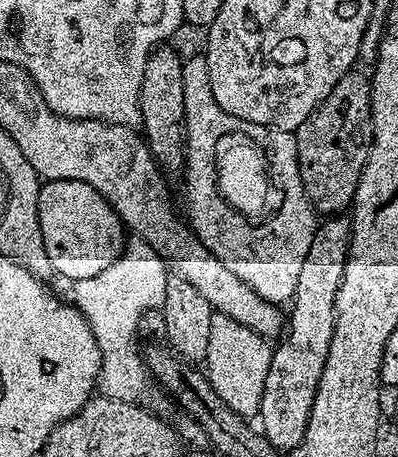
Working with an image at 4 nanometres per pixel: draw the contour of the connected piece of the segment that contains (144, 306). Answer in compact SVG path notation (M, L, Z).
M133 241L122 251L121 256L103 273L95 277L76 280L72 284L72 306L76 307L87 321L95 336L95 345L100 343L129 343L129 353L139 349L137 326L144 311L156 311L165 302L167 267L160 255L155 254L145 243Z

